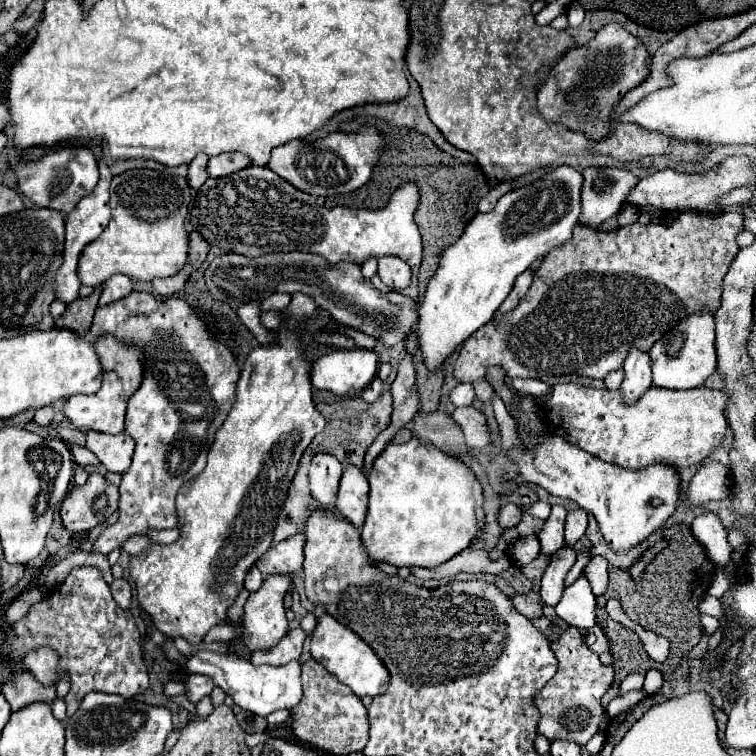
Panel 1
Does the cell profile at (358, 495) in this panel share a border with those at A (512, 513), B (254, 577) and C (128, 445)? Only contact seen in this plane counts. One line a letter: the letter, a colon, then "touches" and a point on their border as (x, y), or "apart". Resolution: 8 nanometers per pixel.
A: apart
B: apart
C: apart

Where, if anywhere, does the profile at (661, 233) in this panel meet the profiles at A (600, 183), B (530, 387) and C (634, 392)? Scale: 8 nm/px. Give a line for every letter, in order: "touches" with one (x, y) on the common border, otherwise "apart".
A: touches (588, 226)
B: touches (529, 377)
C: touches (631, 349)

